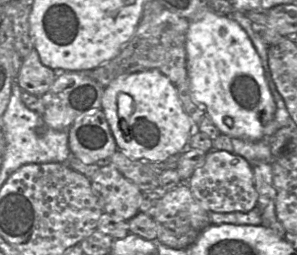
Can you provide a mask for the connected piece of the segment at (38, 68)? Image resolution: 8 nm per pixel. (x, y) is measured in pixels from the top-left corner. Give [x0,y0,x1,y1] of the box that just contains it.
[17,48,56,96]

